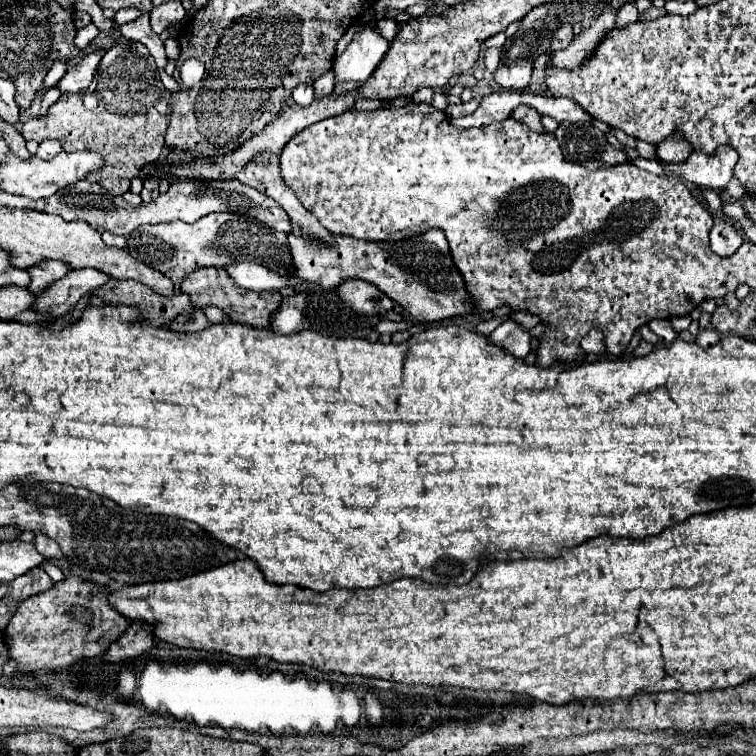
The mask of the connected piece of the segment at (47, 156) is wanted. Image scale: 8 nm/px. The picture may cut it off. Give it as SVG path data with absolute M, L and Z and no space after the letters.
M44 139L40 145L38 145L38 151L36 151L36 156L44 160L51 160L54 155L58 155L62 151L62 145L54 139Z

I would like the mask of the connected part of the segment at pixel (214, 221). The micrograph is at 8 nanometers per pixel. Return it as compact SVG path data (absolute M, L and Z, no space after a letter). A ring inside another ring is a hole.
M210 213L192 225L186 223L164 223L164 225L142 225L128 239L128 253L134 259L162 271L172 279L174 291L180 291L180 279L192 273L196 267L226 267L240 261L262 263L264 267L278 271L280 275L292 273L286 233L278 233L256 219L238 213Z

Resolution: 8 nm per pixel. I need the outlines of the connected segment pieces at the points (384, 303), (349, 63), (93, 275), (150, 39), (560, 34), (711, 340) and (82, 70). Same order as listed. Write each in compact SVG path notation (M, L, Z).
M348 279L338 287L340 299L356 313L360 315L382 315L386 311L402 313L402 307L398 307L388 295L382 295L378 287L372 283L360 283L358 279Z
M376 21L364 23L362 31L358 31L352 37L344 55L336 57L334 61L336 83L342 81L364 83L366 79L370 79L372 71L382 61L386 51L388 51L388 41L376 31Z
M94 269L70 271L66 277L50 285L36 299L34 309L62 317L74 309L74 303L78 303L78 299L86 295L94 295L94 291L108 281L110 281L110 275L102 275L102 271L94 271Z
M142 15L134 21L128 21L128 23L122 23L120 25L120 33L128 39L134 39L134 41L140 41L148 47L148 51L152 53L152 57L156 59L156 65L158 67L164 67L166 65L166 53L164 53L164 43L162 39L150 29L150 23L148 23L148 15Z
M560 23L556 29L552 29L552 39L550 39L550 51L558 51L568 47L572 41L572 27L568 23Z
M708 327L708 329L704 329L704 331L700 331L700 335L696 337L696 343L700 345L700 347L710 347L710 345L714 345L714 343L718 343L720 341L720 335L718 335L718 331L714 331L712 327Z
M92 49L88 53L84 53L74 65L70 65L70 69L66 71L66 75L58 81L58 87L66 93L80 93L86 91L86 87L92 83L92 77L96 73L98 63L102 61L104 51L102 49Z

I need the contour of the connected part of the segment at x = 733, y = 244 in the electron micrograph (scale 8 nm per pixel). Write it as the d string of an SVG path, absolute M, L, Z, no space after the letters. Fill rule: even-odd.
M722 217L716 219L712 227L712 235L710 235L710 247L714 253L728 257L736 253L742 243L744 243L742 231L738 231L738 227L730 223L730 219L722 219Z

